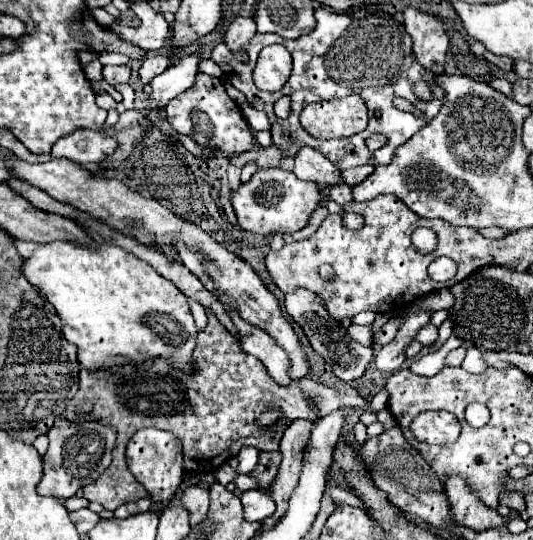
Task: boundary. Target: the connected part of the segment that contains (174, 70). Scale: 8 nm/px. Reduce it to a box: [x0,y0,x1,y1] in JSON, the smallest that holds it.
[149,53,199,109]

